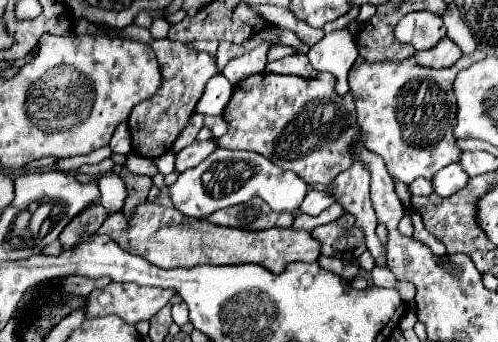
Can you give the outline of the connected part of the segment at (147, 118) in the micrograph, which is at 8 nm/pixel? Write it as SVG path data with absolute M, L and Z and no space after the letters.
M80 19L74 27L74 31L78 35L108 35L108 37L122 37L122 39L140 39L142 43L152 47L156 59L158 61L160 71L164 75L162 87L158 89L158 93L152 99L146 99L142 103L138 103L130 117L128 117L128 127L130 127L130 135L132 135L132 151L140 157L148 157L148 159L156 159L160 155L164 155L168 149L172 149L172 143L176 141L176 137L184 131L184 127L188 125L190 117L194 115L196 103L200 101L204 87L208 83L210 77L214 77L216 71L216 61L214 57L210 57L208 53L198 53L188 49L184 43L180 41L168 41L168 39L152 39L150 31L138 25L128 25L124 29L100 29L94 23Z

